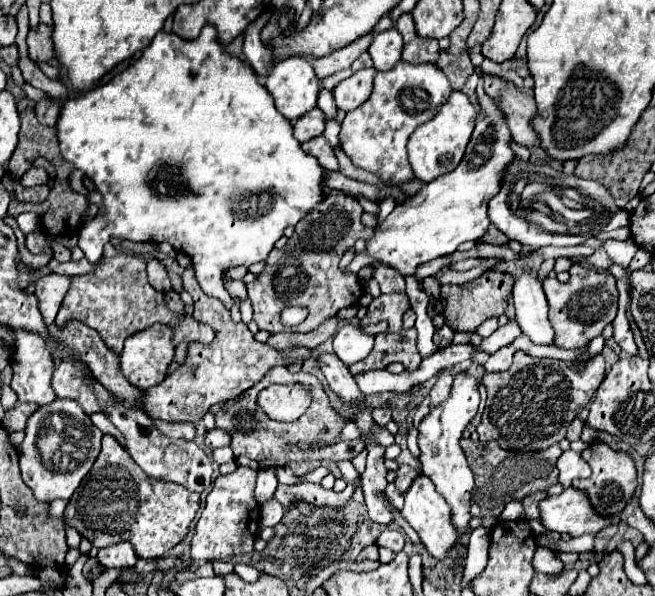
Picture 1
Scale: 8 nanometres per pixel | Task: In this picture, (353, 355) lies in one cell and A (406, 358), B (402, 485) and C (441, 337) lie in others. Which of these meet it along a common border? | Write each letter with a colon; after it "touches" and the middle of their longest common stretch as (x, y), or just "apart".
A: touches (366, 355)
B: apart
C: apart

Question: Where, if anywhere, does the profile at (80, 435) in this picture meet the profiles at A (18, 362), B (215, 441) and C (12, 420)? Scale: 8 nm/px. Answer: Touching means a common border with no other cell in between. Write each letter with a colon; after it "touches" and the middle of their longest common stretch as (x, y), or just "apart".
A: touches (49, 402)
B: apart
C: touches (28, 418)

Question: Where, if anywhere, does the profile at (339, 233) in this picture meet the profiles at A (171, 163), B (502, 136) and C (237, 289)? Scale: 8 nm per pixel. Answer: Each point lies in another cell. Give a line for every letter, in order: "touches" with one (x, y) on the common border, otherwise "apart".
A: touches (313, 208)
B: touches (373, 235)
C: touches (247, 291)

